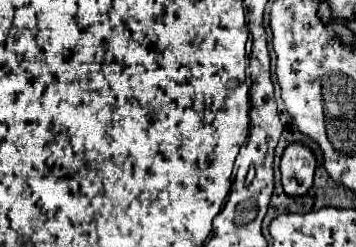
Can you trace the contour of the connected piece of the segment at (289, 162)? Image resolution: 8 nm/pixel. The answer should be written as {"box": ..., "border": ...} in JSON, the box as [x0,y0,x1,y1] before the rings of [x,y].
{"box":[280,143,316,199],"border":[[[300,143],[288,145],[280,161],[282,185],[286,195],[294,199],[304,197],[312,187],[314,169],[316,169],[316,157],[306,145]]]}

